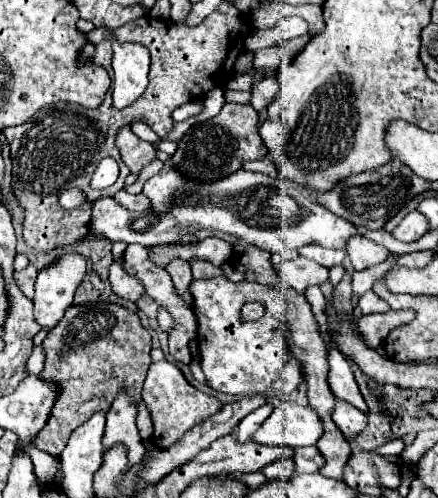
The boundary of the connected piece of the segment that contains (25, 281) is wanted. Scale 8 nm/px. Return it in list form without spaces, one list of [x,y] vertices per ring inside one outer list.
[[[30,264],[28,268],[24,268],[22,272],[16,272],[16,284],[20,284],[20,290],[24,292],[24,296],[28,296],[32,300],[34,296],[34,282],[38,276],[38,268],[34,264]]]

